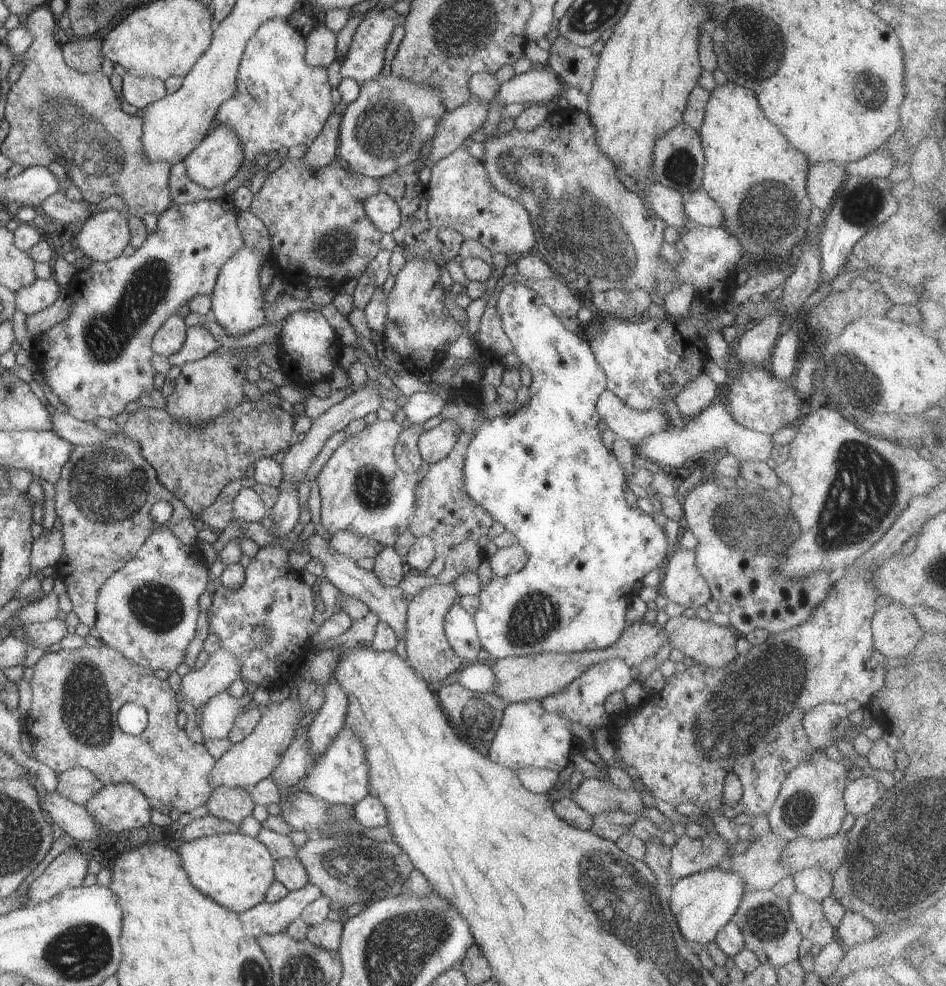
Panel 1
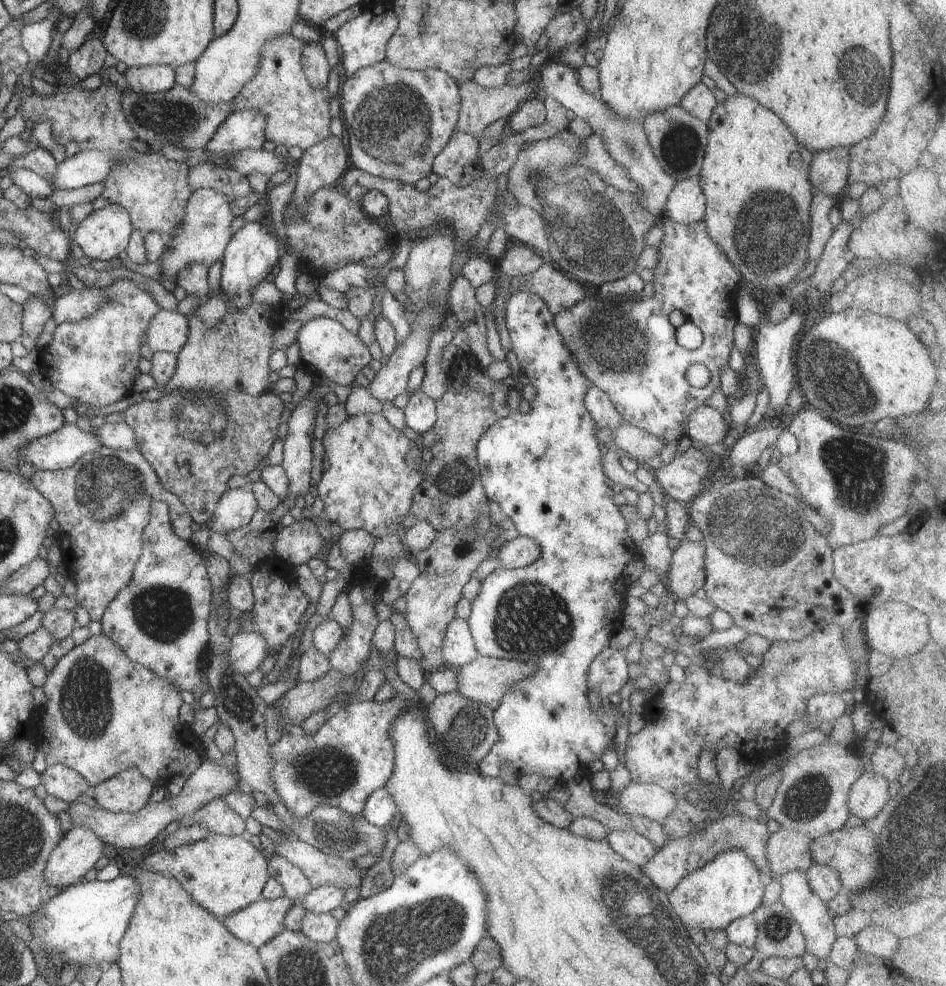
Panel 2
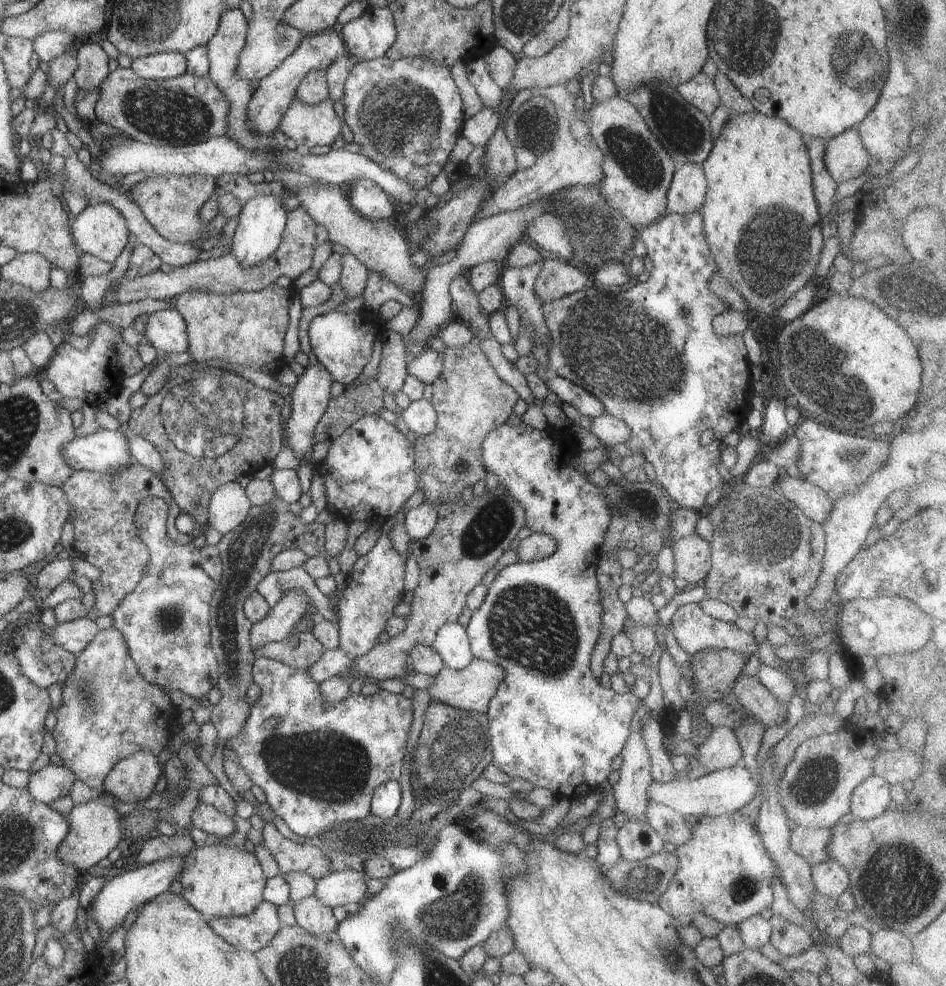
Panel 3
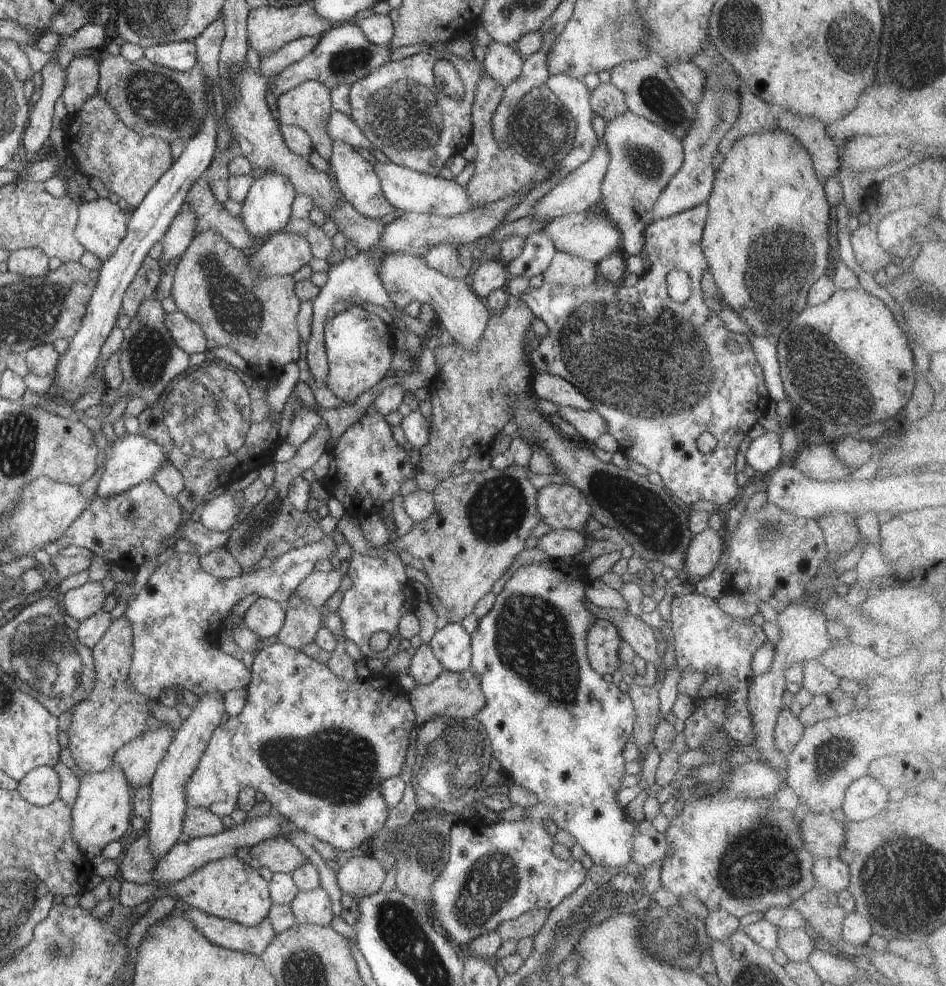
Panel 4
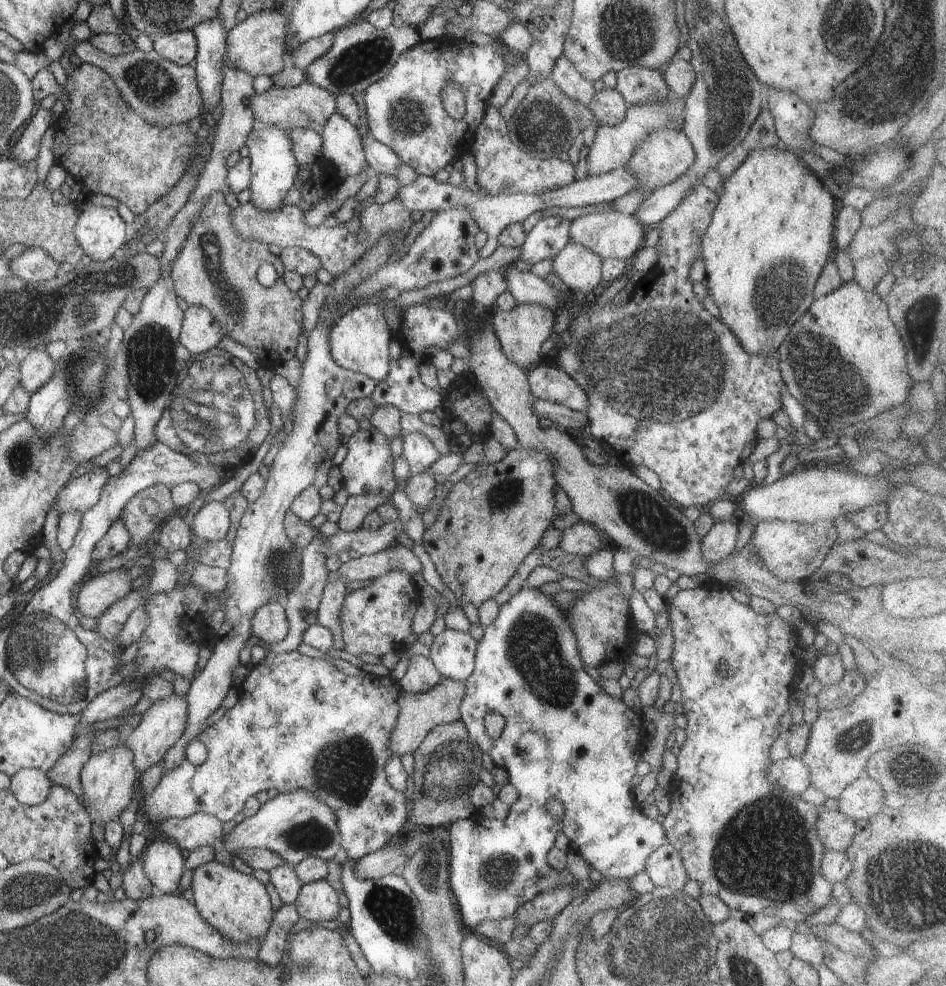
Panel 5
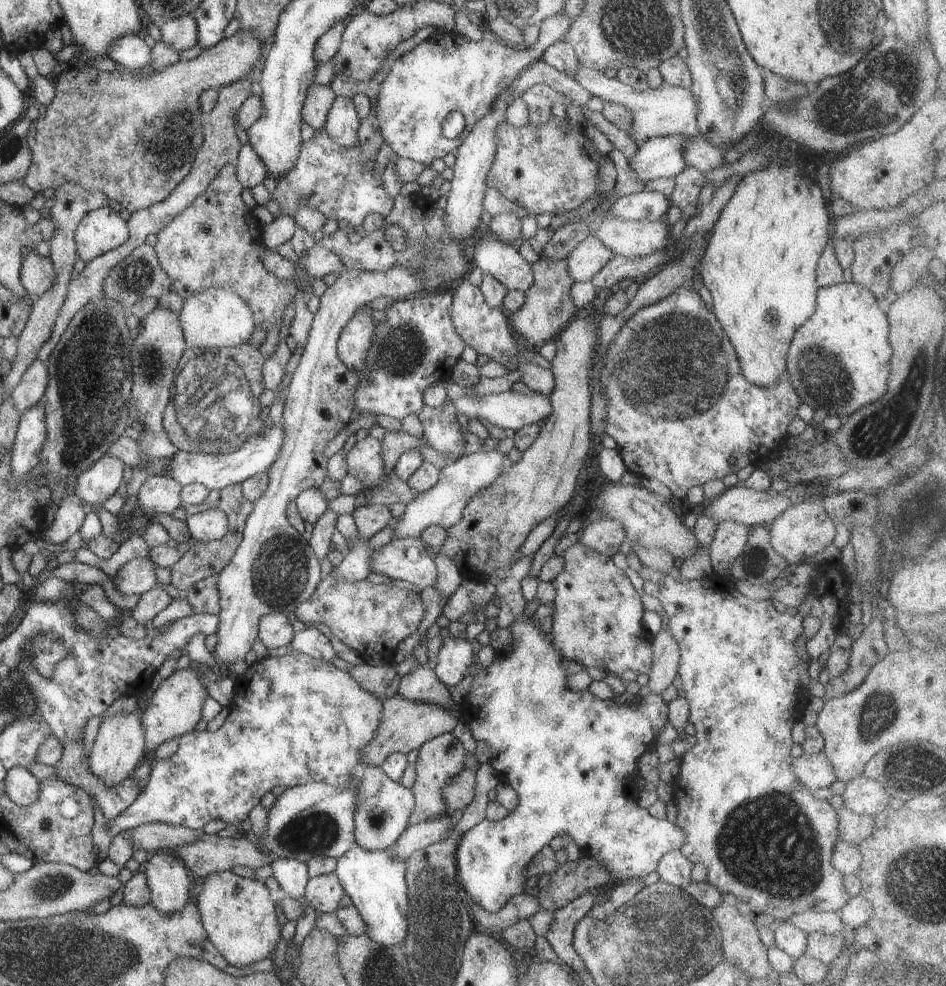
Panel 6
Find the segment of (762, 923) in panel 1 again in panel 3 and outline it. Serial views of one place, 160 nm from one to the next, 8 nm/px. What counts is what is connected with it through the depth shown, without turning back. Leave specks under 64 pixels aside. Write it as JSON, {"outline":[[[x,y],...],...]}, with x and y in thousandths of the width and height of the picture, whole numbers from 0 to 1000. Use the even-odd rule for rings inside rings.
{"outline":[[[825,928],[815,933],[815,951],[813,955],[829,971],[841,970],[851,967],[859,959],[857,947],[849,940]]]}

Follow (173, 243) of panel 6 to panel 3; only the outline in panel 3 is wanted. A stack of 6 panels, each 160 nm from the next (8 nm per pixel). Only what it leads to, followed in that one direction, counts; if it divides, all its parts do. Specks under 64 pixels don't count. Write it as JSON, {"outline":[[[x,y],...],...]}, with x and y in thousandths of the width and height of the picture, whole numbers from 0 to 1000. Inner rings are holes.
{"outline":[[[286,286],[276,295],[260,295],[241,300],[211,295],[199,295],[187,300],[184,312],[197,328],[200,343],[197,359],[202,363],[201,369],[218,369],[222,365],[235,365],[243,371],[261,371],[290,381],[299,370],[303,369],[299,361],[300,344],[305,332],[307,305],[311,297],[309,291],[297,291]]]}

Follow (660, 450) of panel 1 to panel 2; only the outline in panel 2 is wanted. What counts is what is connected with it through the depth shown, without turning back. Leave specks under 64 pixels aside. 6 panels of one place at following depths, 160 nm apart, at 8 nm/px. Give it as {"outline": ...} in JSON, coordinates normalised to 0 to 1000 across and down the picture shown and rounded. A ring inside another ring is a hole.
{"outline":[[[660,427],[648,437],[649,455],[656,460],[664,460],[677,472],[683,471],[690,462],[697,461],[702,454],[703,446],[682,436],[669,433]]]}

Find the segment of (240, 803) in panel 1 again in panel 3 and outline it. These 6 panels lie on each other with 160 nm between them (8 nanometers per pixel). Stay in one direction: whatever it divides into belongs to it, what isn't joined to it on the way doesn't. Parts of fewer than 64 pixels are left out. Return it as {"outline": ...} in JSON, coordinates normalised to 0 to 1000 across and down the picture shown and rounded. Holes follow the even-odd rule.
{"outline":[[[215,813],[203,825],[202,833],[205,839],[233,850],[241,850],[249,842],[249,835],[245,833],[244,828],[239,827],[235,822],[232,823],[224,816],[217,816]]]}

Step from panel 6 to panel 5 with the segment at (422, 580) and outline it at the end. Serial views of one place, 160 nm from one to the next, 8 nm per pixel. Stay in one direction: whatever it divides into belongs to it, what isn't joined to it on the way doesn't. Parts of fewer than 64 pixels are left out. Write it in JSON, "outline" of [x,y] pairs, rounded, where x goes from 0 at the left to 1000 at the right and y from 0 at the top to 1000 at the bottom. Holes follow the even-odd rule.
{"outline":[[[420,550],[403,560],[370,567],[369,570],[362,572],[356,580],[366,586],[366,590],[371,591],[397,588],[400,584],[410,582],[414,578],[423,578],[423,580],[427,578],[437,587],[439,582],[446,582],[446,575],[446,570],[436,558]]]}

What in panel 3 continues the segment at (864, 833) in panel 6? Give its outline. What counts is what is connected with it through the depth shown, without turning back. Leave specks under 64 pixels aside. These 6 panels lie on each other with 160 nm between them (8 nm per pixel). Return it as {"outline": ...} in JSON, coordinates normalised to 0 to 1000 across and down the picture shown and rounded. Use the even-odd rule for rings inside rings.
{"outline":[[[844,837],[836,842],[836,861],[851,870],[856,877],[873,874],[875,853],[878,842],[873,840],[849,839]]]}

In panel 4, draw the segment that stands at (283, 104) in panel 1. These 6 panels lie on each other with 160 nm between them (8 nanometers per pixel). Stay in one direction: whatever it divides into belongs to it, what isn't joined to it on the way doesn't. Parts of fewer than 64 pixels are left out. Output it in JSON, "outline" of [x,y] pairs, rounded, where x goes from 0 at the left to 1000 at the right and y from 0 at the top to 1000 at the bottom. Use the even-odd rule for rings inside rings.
{"outline":[[[351,111],[346,124],[346,135],[352,143],[359,143],[370,148],[394,149],[390,140],[378,130],[378,127],[367,116]]]}

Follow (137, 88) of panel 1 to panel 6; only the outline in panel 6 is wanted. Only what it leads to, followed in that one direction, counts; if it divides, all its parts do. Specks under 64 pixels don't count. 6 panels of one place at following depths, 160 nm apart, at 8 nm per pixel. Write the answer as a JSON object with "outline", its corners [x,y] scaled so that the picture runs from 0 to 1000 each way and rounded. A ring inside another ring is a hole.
{"outline":[[[191,15],[174,23],[169,22],[169,43],[184,50],[187,54],[195,53],[208,45],[208,24],[205,17]]]}

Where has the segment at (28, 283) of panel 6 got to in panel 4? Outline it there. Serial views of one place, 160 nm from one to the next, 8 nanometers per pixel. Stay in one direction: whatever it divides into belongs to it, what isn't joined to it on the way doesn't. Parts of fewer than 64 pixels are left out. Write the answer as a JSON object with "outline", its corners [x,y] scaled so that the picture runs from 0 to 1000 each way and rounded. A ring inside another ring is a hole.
{"outline":[[[40,251],[13,255],[6,265],[7,274],[30,282],[49,280],[53,276],[49,259],[45,253]]]}

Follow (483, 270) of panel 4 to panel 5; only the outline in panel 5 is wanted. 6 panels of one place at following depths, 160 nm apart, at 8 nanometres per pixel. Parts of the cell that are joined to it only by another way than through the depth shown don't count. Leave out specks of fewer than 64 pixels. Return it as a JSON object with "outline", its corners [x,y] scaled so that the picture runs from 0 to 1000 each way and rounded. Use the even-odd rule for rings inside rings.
{"outline":[[[525,273],[508,277],[499,286],[499,292],[501,293],[501,299],[498,309],[514,313],[521,311],[524,304],[536,295],[536,288],[530,273]]]}

